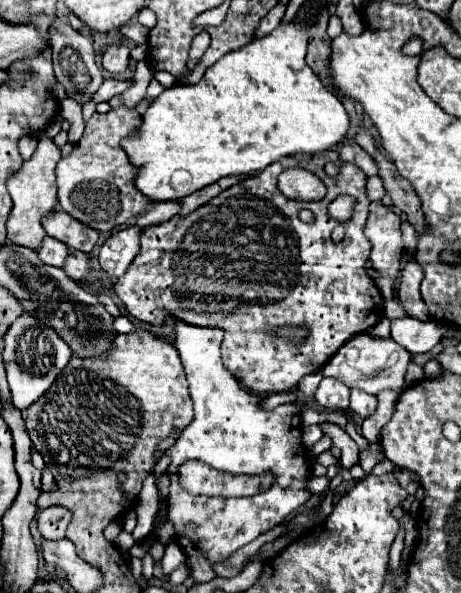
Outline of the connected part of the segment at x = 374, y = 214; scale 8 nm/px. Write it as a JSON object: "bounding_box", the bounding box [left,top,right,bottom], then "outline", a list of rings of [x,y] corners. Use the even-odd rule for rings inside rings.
{"bounding_box":[364,203,402,279],"outline":[[[370,203],[370,217],[364,227],[364,235],[372,243],[370,261],[374,269],[392,279],[400,273],[402,259],[402,233],[400,233],[400,217],[384,207],[382,203]]]}

